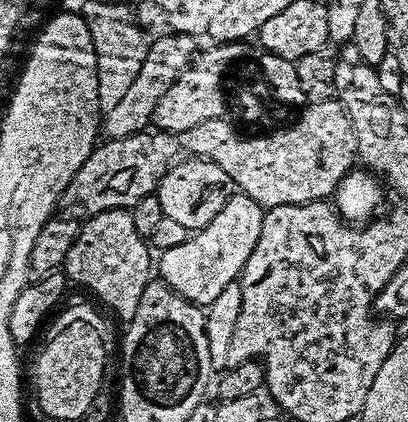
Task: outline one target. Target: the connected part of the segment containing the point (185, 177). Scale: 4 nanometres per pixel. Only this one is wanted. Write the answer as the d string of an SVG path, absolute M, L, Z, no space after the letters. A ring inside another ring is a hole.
M206 158L180 159L171 165L161 178L157 195L161 202L161 210L165 216L174 218L181 226L185 226L188 233L194 234L201 231L221 210L225 210L225 202L236 195L237 189L233 178L217 166L217 162Z

